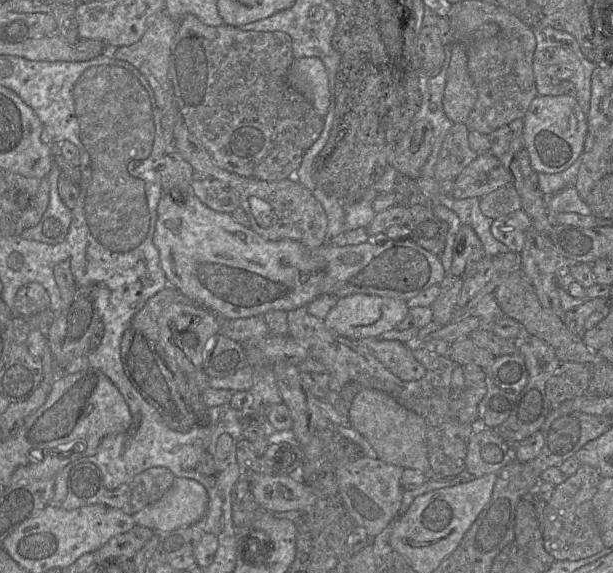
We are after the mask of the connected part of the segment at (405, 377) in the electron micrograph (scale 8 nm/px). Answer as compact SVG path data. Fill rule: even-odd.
M377 337L362 338L356 342L403 381L420 380L426 373L425 367L413 356L411 348L404 343Z

